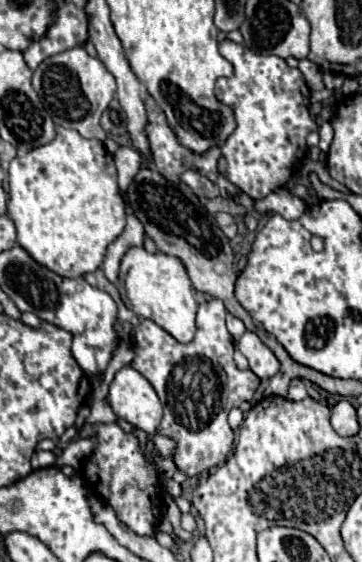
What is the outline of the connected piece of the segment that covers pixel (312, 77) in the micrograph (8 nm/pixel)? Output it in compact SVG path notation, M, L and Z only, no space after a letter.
M300 59L300 61L298 61L298 69L304 73L304 77L306 77L306 81L308 81L310 87L318 87L318 89L324 87L324 83L322 83L322 73L320 73L320 69L318 69L312 61Z

